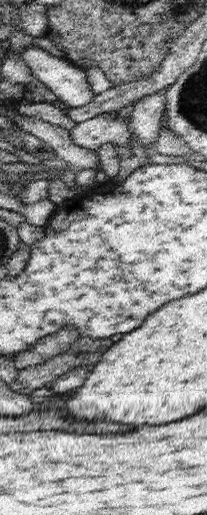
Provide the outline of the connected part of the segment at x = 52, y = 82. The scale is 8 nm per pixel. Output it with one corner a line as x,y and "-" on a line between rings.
34,44
26,47
21,58
30,67
32,75
58,97
60,105
82,106
95,97
86,70
65,57
53,56

